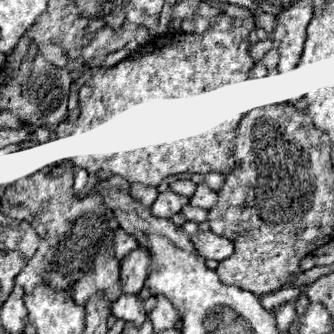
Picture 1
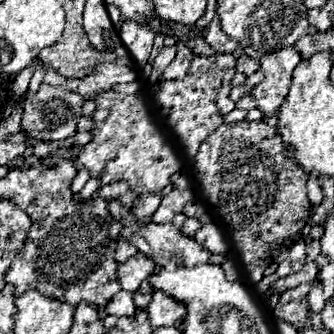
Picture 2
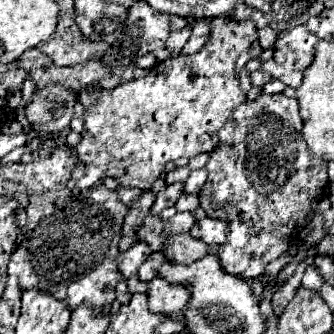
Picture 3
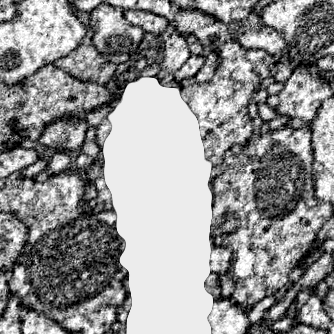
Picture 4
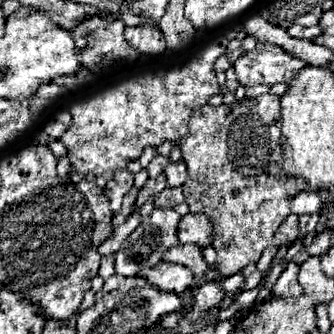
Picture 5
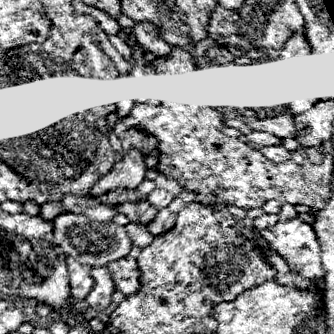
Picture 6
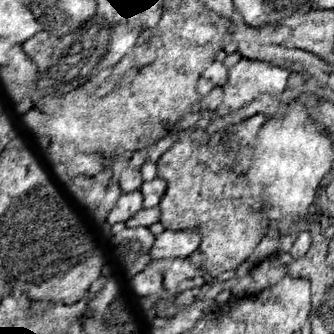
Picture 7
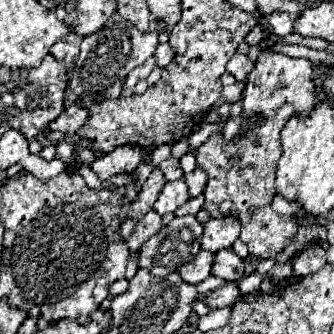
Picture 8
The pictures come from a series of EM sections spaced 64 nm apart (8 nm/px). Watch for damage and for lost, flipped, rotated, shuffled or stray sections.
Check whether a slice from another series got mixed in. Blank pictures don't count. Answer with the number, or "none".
none

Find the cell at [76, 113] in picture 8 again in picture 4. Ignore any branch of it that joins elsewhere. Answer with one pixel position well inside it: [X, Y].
[67, 134]

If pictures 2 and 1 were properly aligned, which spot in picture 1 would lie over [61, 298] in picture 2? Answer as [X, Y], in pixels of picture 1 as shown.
[69, 300]

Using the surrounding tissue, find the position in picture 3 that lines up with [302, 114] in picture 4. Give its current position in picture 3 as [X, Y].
[287, 81]

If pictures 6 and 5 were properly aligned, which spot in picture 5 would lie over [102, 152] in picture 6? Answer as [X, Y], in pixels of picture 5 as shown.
[89, 196]

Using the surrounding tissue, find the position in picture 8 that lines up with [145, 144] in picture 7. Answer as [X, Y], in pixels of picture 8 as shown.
[180, 138]

